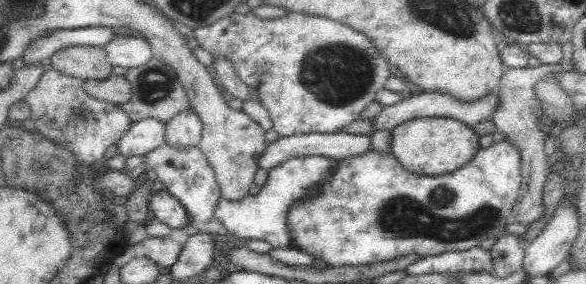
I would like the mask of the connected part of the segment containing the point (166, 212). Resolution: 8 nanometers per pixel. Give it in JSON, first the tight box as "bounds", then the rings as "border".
{"bounds":[149,190,191,229],"border":[[[167,190],[152,195],[149,211],[155,215],[154,220],[167,224],[171,229],[183,229],[191,222],[187,210]]]}

